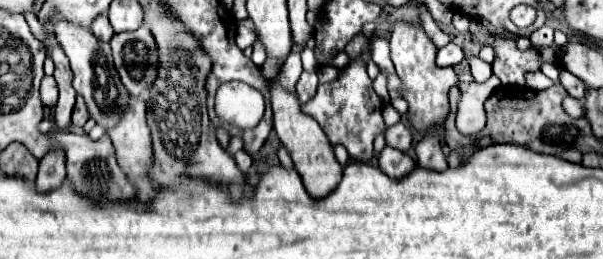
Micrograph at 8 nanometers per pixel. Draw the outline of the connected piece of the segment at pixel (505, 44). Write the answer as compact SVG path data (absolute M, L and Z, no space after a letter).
M471 21L471 33L475 41L487 41L495 47L493 73L501 79L501 85L525 85L525 75L533 73L541 65L541 47L531 47L529 51L519 51L513 39L489 37L487 29L477 21Z

